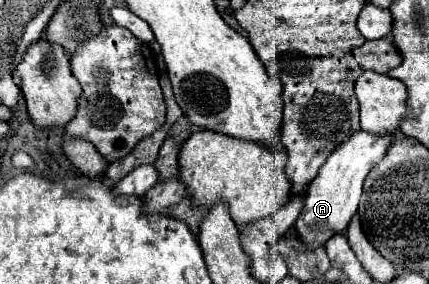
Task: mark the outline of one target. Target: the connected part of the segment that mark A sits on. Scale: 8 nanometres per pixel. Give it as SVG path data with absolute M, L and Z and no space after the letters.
M360 130L352 134L352 138L344 142L344 146L336 148L330 154L328 162L320 168L320 174L312 180L312 186L308 186L302 198L302 212L294 224L302 244L306 244L308 248L320 248L332 236L346 230L358 210L364 178L368 176L368 170L386 154L390 142L392 138L372 138L372 134L364 134Z

